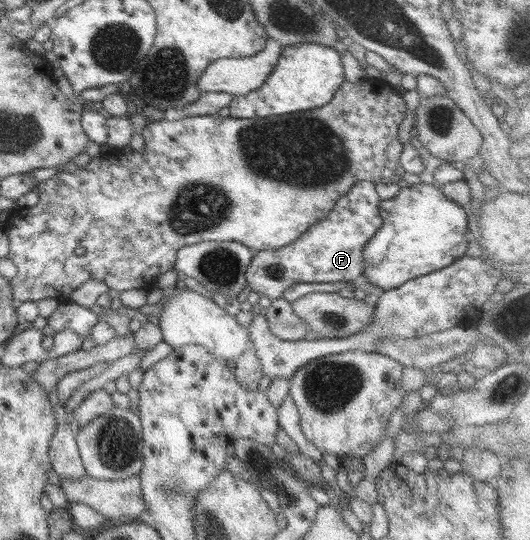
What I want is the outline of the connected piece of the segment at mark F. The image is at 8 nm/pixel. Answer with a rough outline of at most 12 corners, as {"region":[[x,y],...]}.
{"region":[[357,182],[295,241],[254,252],[249,289],[350,283],[382,222]]}

